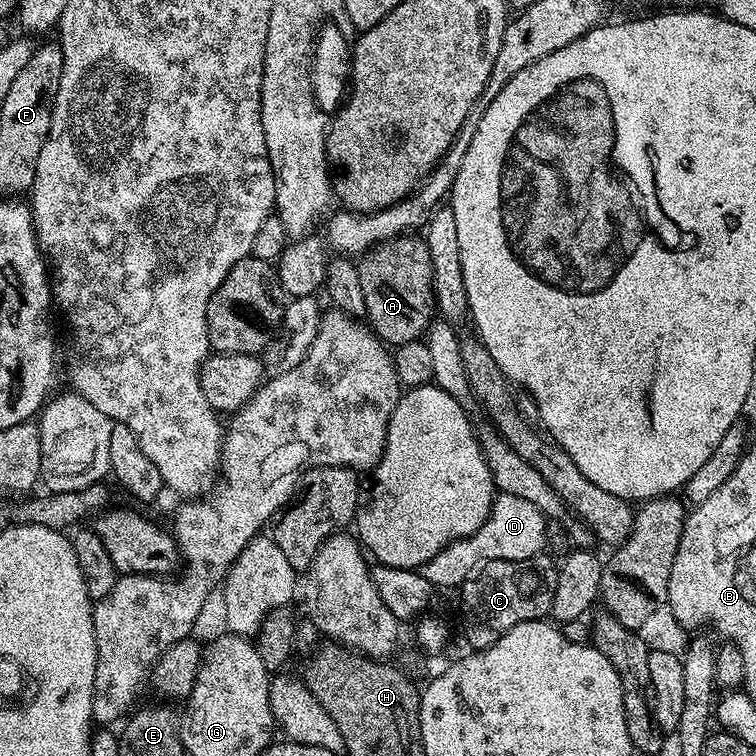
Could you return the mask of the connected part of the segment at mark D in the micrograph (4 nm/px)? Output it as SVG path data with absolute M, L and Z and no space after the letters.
M500 492L497 497L490 504L488 516L476 533L448 544L424 564L424 575L437 589L459 589L469 570L484 560L531 560L539 557L550 527L544 513L534 506L534 502L526 502L526 498L518 498L509 492Z

